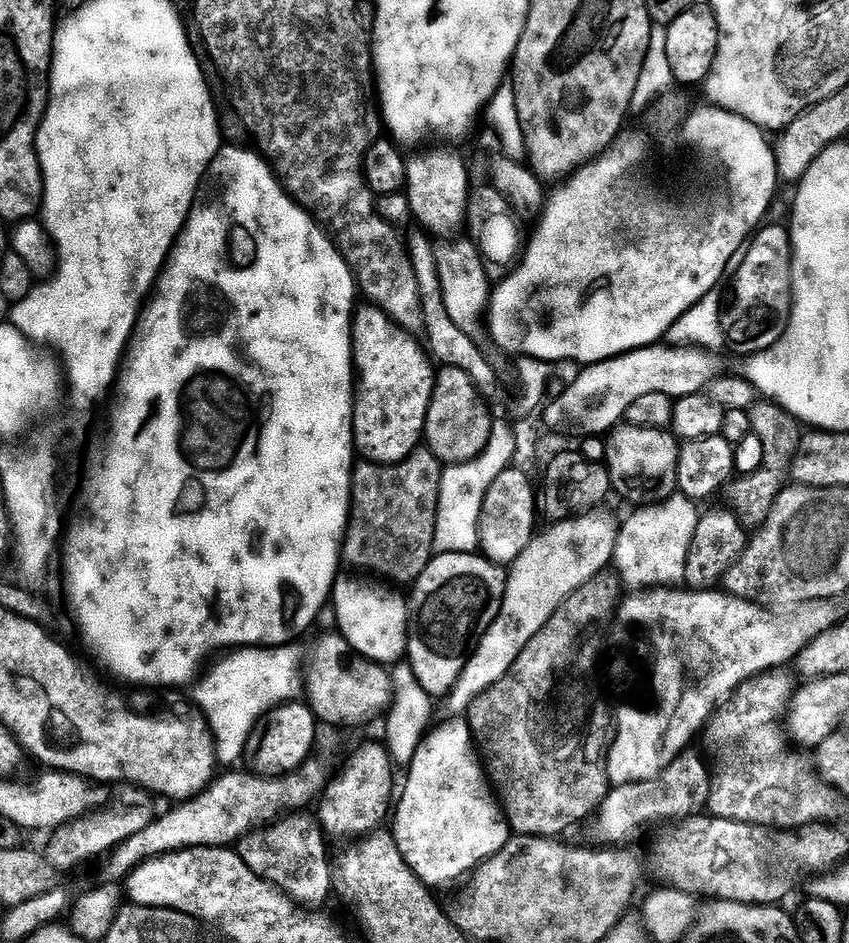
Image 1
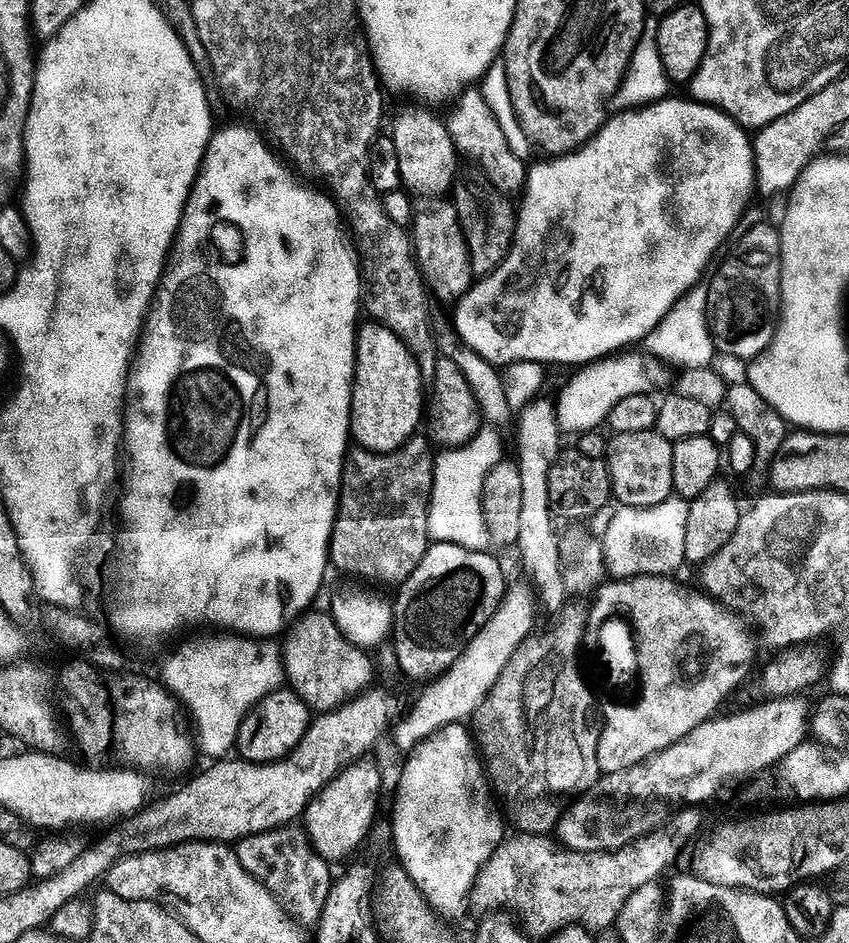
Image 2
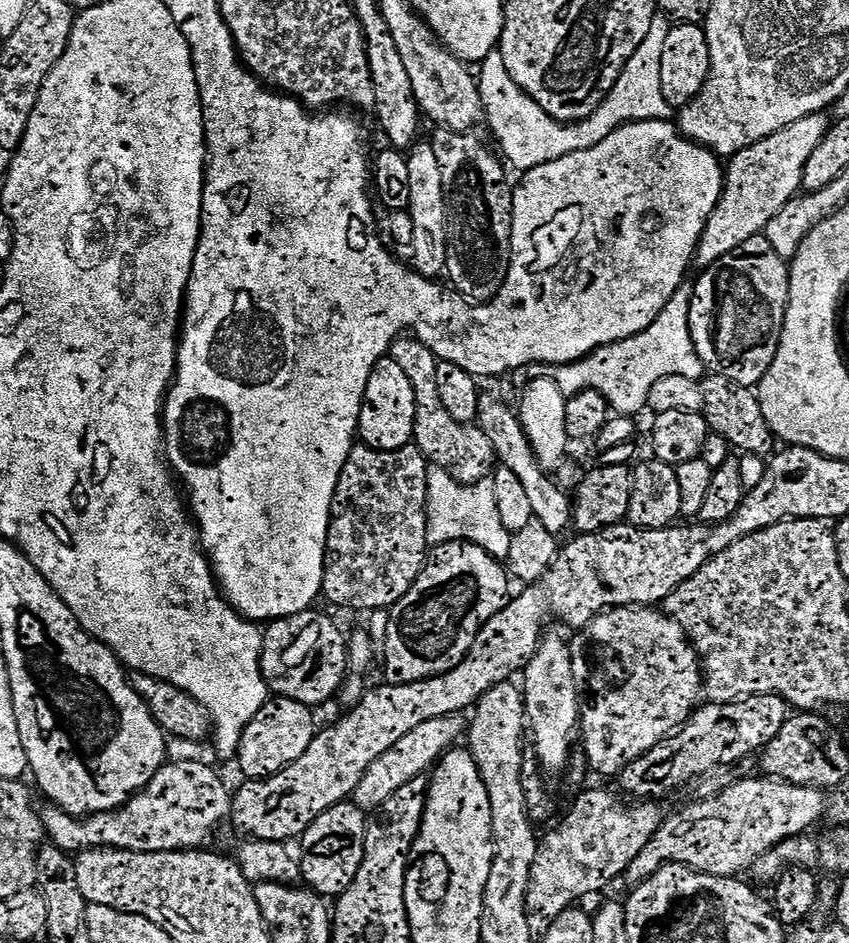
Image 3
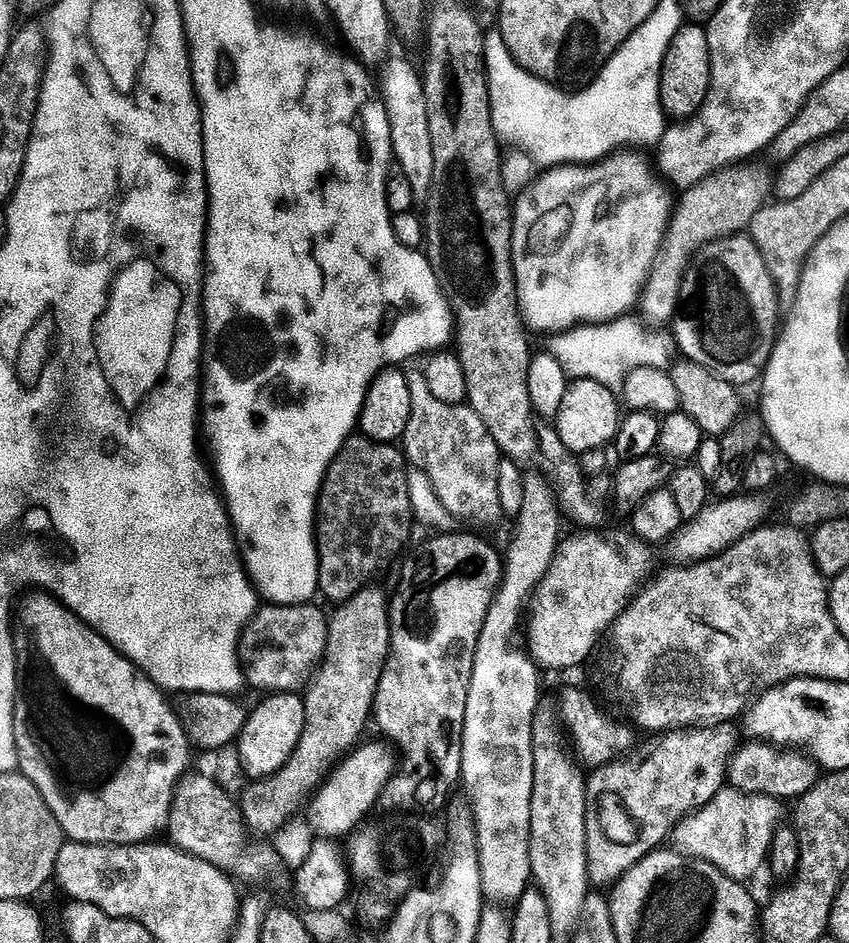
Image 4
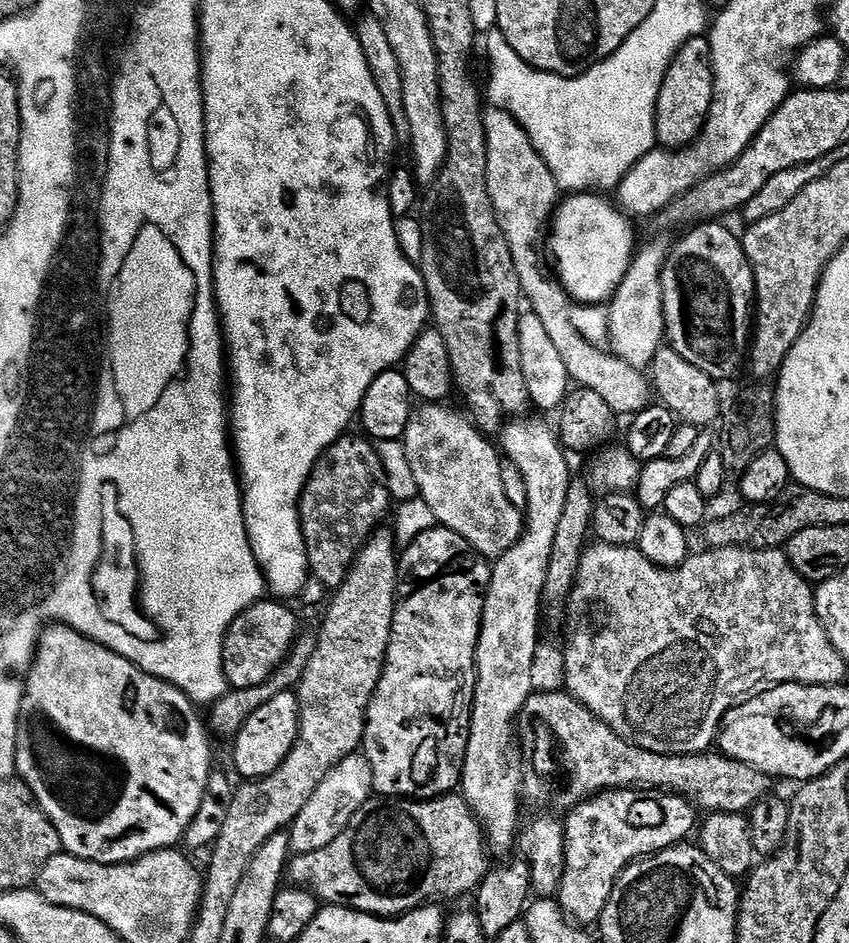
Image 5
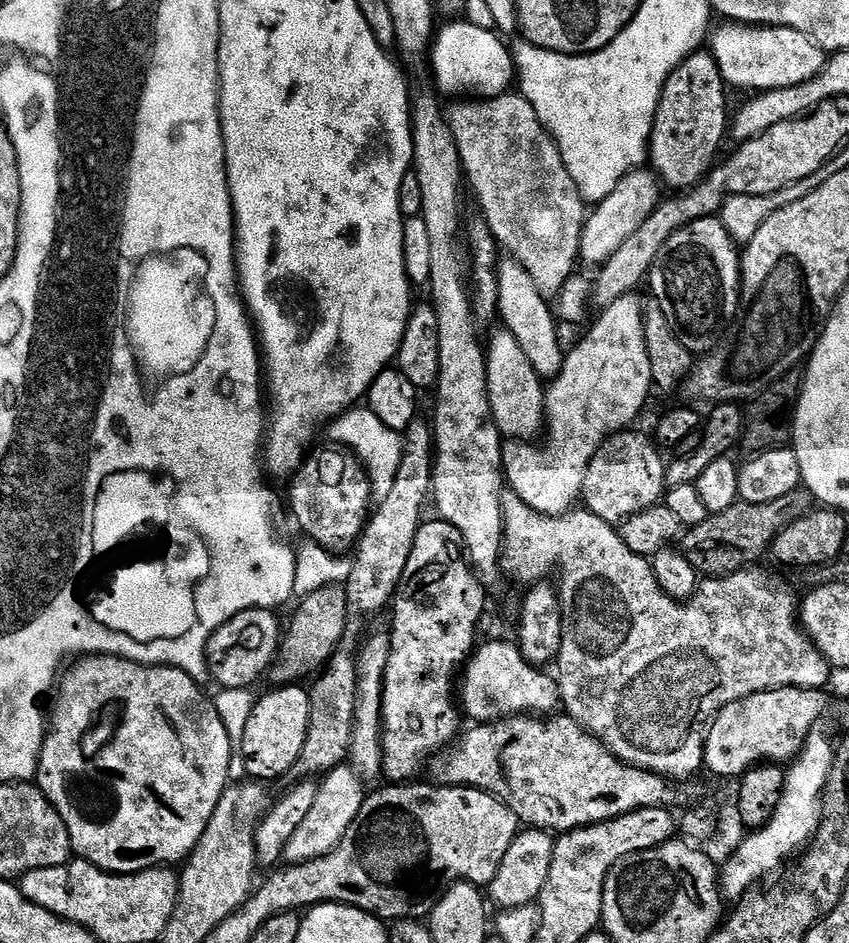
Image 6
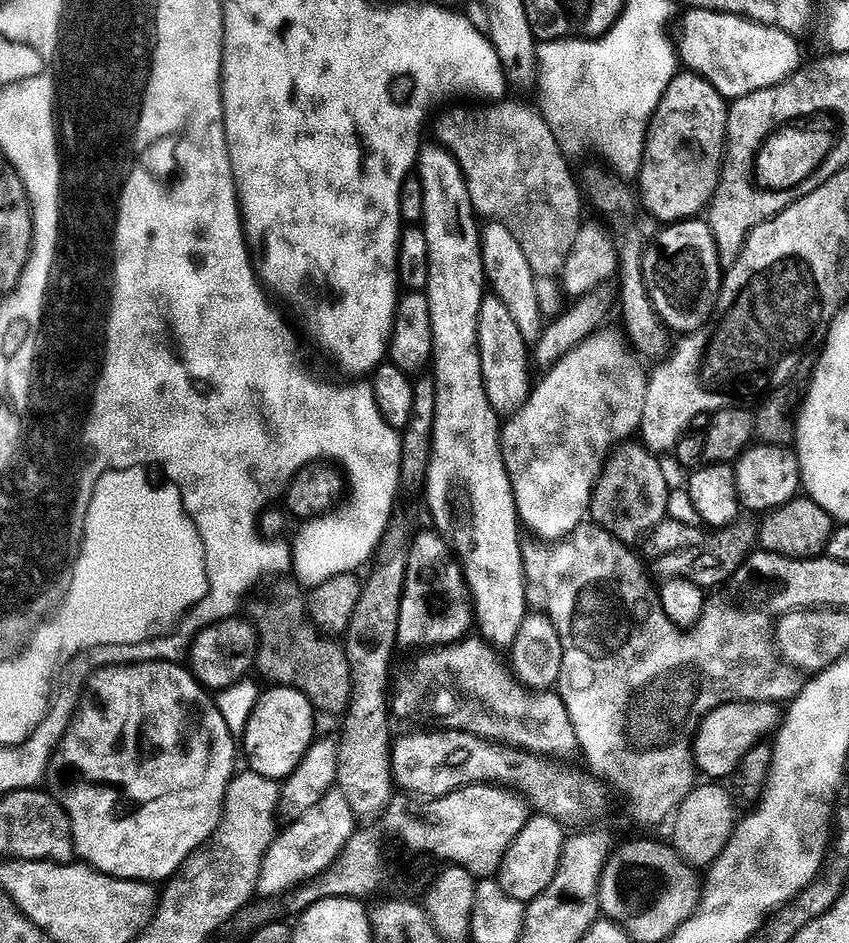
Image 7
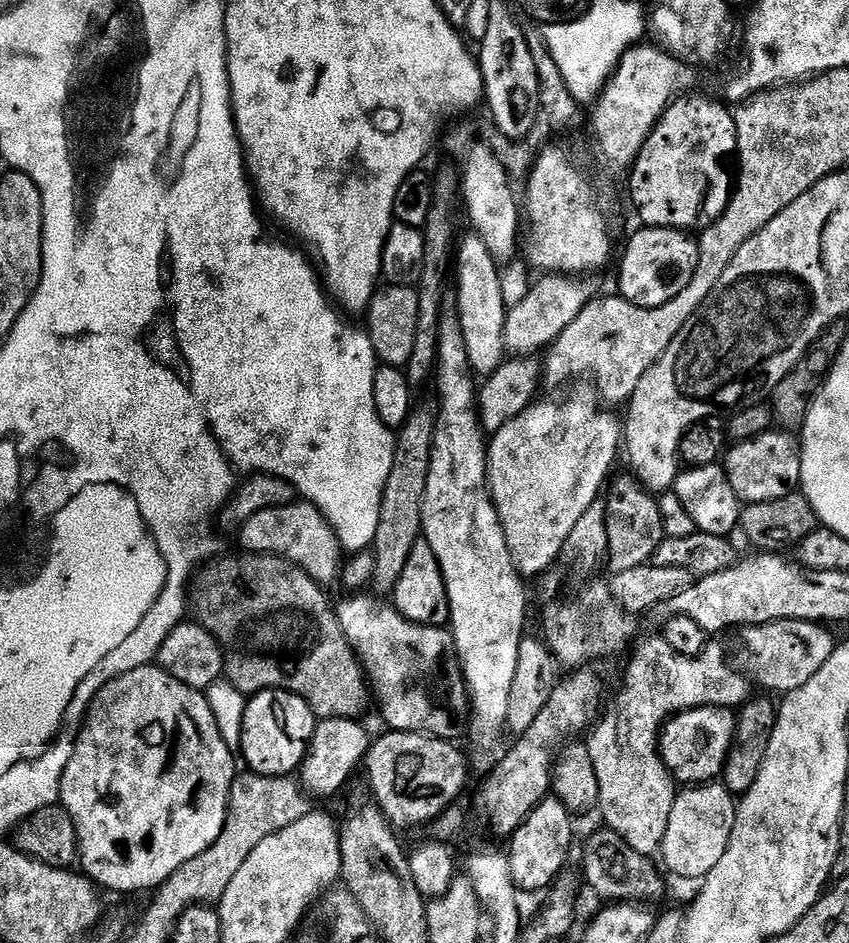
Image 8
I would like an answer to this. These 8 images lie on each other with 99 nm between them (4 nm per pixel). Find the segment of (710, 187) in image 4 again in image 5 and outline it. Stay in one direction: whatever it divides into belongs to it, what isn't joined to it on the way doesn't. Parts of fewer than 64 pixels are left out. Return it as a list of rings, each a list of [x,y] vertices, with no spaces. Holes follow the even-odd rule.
[[[664,238],[654,239],[645,248],[643,245],[633,257],[632,264],[607,309],[611,351],[619,358],[629,361],[636,369],[651,365],[666,338],[660,271],[671,251],[671,245],[671,241]]]

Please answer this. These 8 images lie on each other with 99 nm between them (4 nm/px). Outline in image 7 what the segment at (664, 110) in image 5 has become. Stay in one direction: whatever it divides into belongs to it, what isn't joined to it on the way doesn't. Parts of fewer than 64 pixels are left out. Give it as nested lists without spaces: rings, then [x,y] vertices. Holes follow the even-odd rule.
[[[687,70],[681,71],[662,94],[648,124],[648,136],[644,139],[644,161],[638,177],[638,200],[643,211],[661,220],[659,223],[664,226],[699,217],[711,205],[712,196],[720,184],[727,139],[728,104],[725,99],[702,77]]]

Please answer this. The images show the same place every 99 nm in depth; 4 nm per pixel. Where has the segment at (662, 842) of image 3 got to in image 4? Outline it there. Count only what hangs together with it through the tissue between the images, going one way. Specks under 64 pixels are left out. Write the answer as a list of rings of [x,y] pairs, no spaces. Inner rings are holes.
[[[731,786],[723,788],[714,799],[704,807],[687,816],[672,833],[675,851],[693,860],[706,861],[724,876],[741,882],[752,877],[760,868],[763,869],[773,838],[778,834],[785,803],[770,796],[756,796],[742,793]]]

